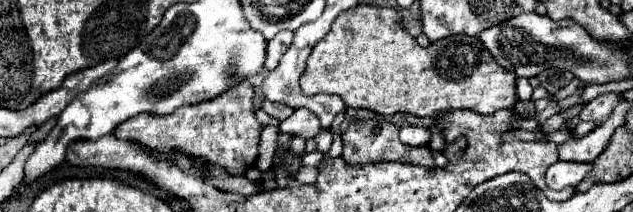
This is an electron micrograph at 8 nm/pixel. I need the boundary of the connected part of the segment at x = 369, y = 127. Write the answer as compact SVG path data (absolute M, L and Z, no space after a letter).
M355 121L351 123L345 133L341 135L343 139L343 159L351 167L359 167L365 163L385 163L385 161L399 161L399 163L413 163L419 167L435 167L435 159L429 147L407 147L399 141L397 135L399 127L389 123L389 121Z

